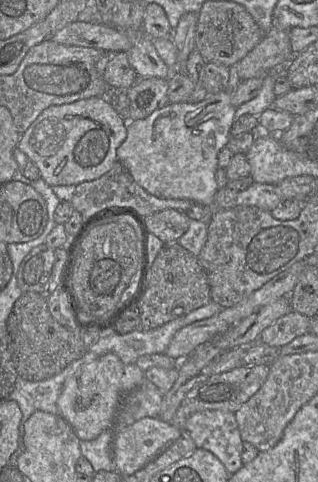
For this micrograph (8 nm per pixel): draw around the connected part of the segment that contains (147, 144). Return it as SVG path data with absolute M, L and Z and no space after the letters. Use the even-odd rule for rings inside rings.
M227 90L207 95L198 103L168 103L144 119L128 122L126 138L116 150L117 161L139 186L155 197L187 199L203 206L214 206L214 196L219 189L215 178L218 153L231 138L230 129L236 119L235 111L231 94Z

